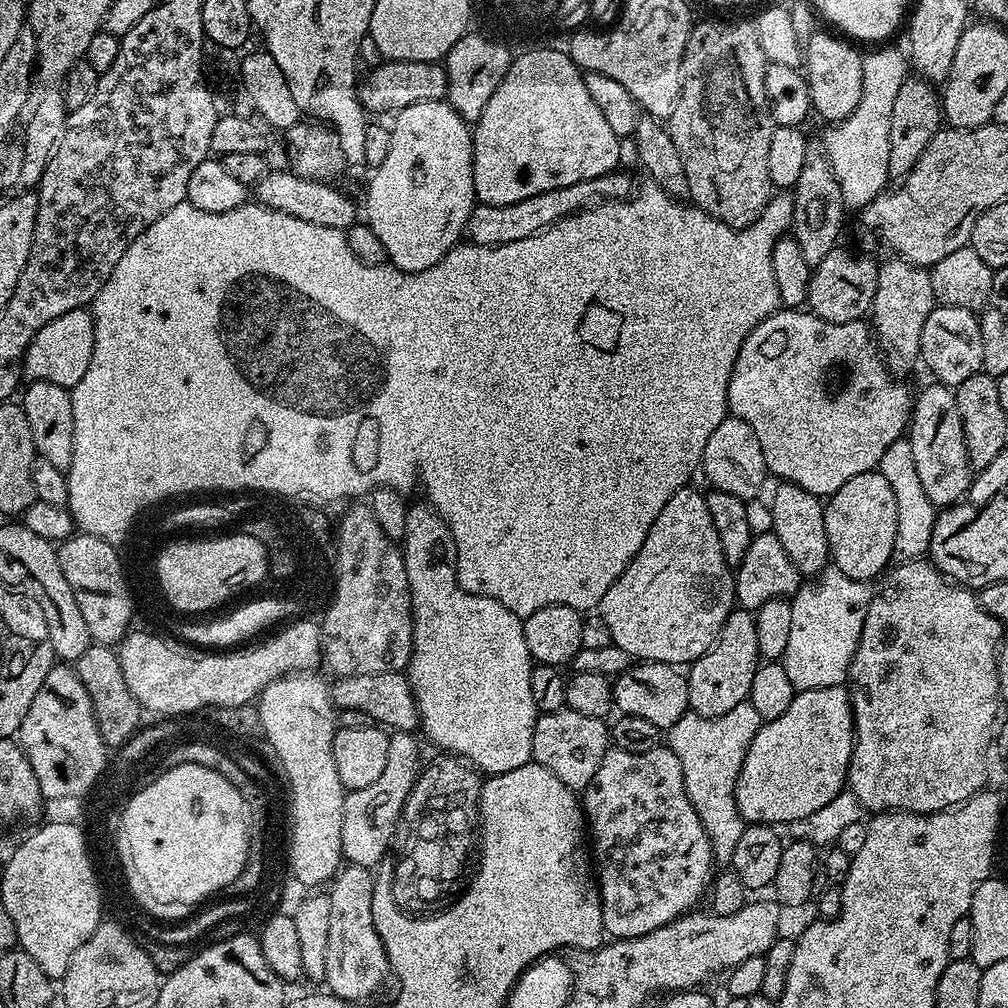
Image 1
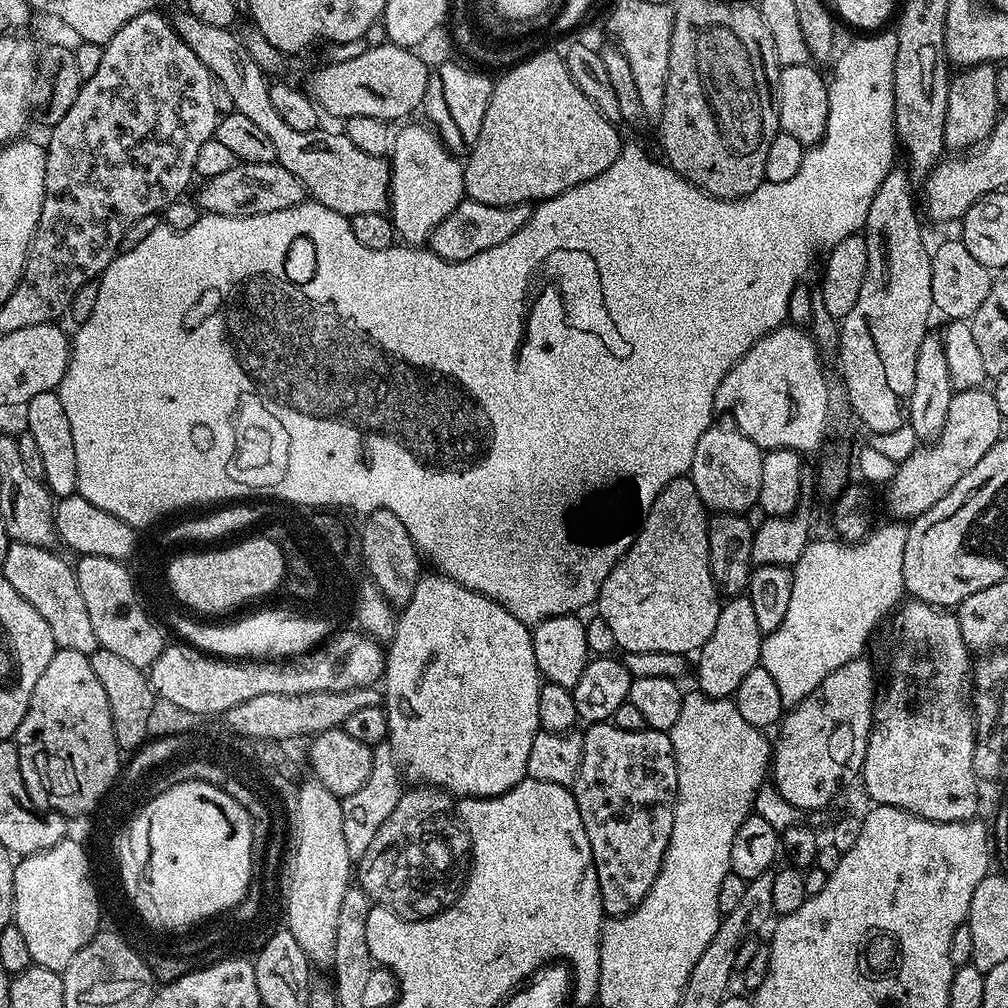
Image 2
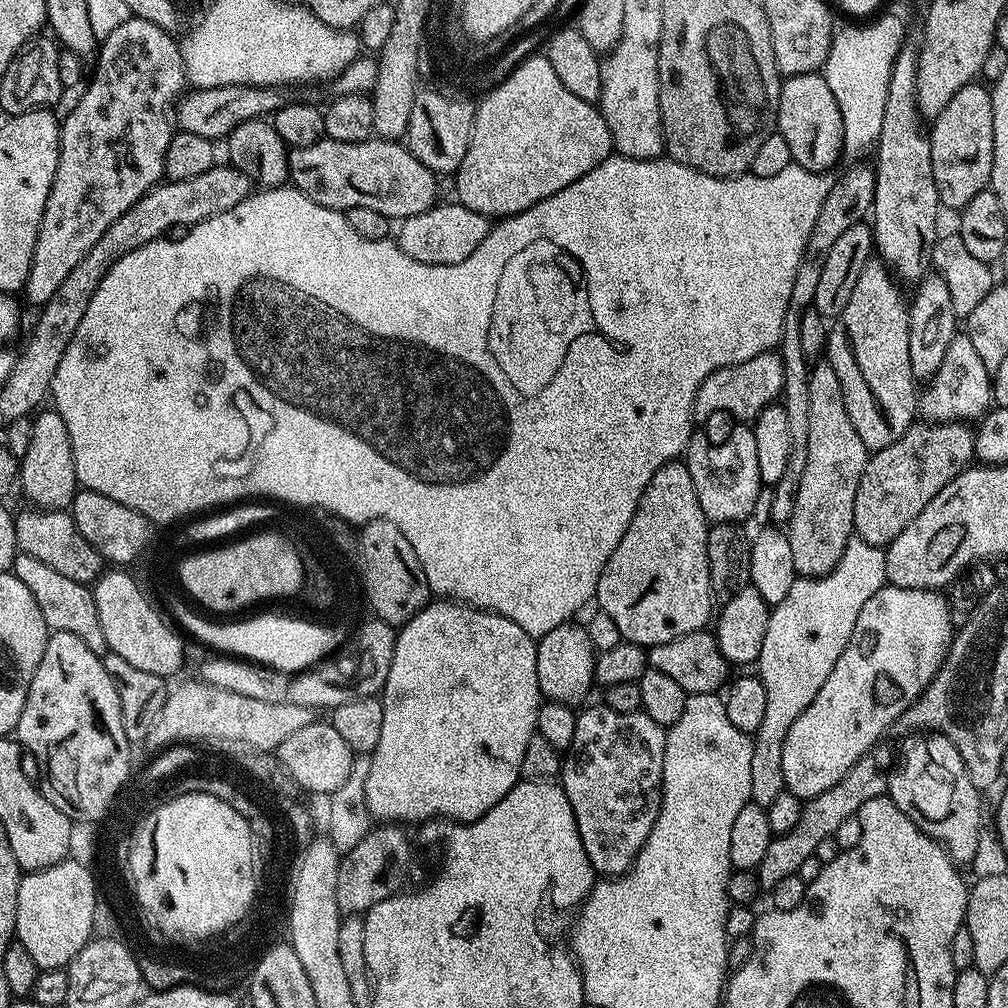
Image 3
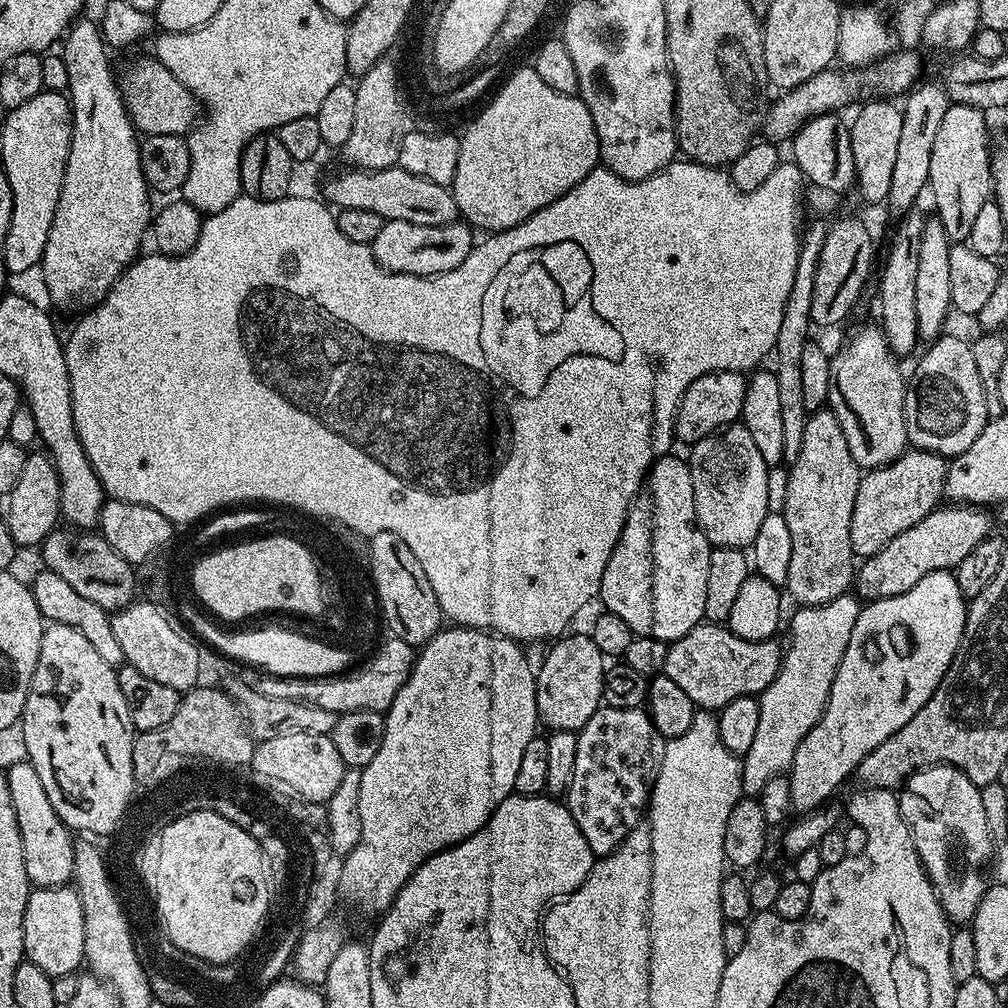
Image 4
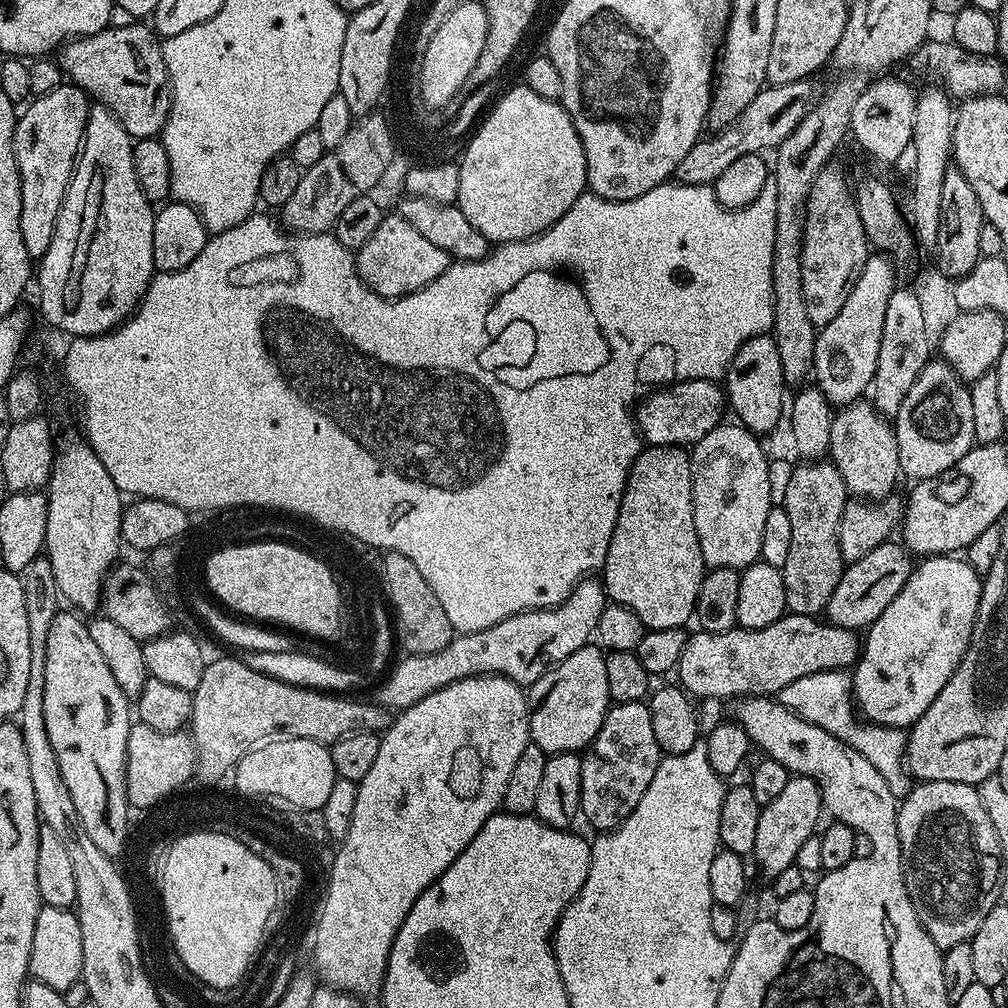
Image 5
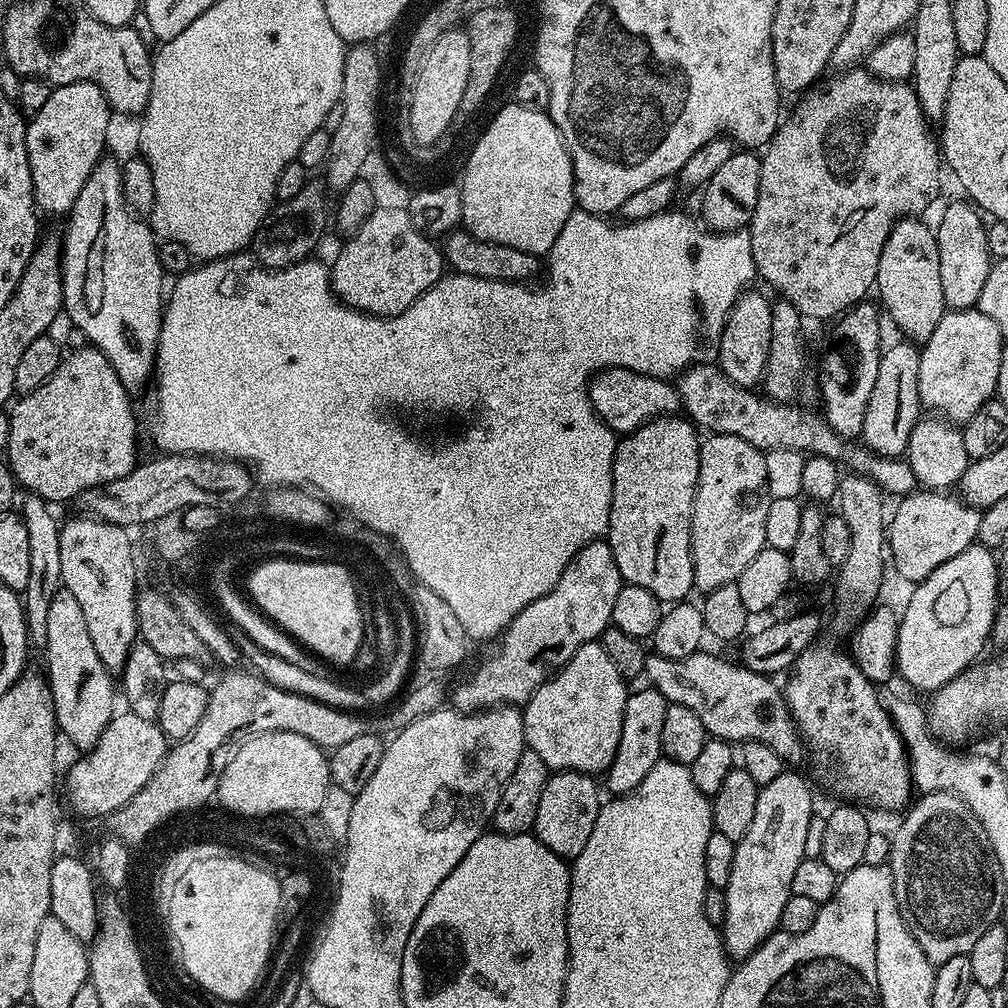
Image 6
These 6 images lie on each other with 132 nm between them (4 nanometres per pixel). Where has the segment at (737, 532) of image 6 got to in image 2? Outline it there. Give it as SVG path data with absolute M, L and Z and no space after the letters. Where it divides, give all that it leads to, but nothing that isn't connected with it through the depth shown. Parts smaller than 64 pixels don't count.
M713 423L698 438L690 478L702 498L704 507L713 513L747 513L757 507L762 486L762 458L764 452L745 432L735 426Z

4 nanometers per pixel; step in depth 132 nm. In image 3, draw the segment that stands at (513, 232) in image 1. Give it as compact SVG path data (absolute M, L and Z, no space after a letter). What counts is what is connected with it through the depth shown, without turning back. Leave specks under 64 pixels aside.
M437 203L422 214L414 214L399 221L398 243L403 252L410 254L410 258L427 264L466 262L466 258L470 258L470 254L474 254L474 250L482 246L482 238L486 238L486 234L493 226L493 221L470 210L464 204L451 203Z

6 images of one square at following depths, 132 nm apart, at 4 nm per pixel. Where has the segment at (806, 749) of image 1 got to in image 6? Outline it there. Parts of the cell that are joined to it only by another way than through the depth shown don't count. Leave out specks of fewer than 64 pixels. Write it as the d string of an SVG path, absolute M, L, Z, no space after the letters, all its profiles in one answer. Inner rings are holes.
M979 542L971 544L962 554L954 554L950 562L942 562L934 574L915 585L912 597L899 617L898 642L896 643L896 667L912 688L935 694L946 682L972 667L981 659L984 643L989 643L996 621L996 594L998 591L998 560L993 549L984 548ZM786 770L774 778L774 782L763 785L758 794L758 806L754 806L754 819L750 821L750 830L736 841L734 866L730 869L730 882L723 889L725 894L725 918L722 925L724 948L729 957L743 958L748 956L766 938L780 927L782 909L793 895L792 883L794 870L806 859L806 830L810 830L810 822L814 815L812 809L812 792L804 785L802 777L796 770Z

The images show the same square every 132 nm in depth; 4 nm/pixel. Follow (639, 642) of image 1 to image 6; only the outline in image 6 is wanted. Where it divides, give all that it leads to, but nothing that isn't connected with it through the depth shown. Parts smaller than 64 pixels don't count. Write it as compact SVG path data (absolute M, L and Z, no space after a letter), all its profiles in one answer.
M683 415L656 416L634 433L617 443L612 471L612 509L608 523L607 542L618 562L624 584L642 586L662 602L687 601L694 592L692 561L692 503L700 477L701 433Z

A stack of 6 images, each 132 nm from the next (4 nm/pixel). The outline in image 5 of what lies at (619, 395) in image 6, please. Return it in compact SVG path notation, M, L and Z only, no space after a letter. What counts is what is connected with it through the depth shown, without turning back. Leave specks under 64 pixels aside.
M681 380L649 391L637 403L634 415L640 435L649 445L695 446L722 423L724 408L726 412L726 392L717 381Z

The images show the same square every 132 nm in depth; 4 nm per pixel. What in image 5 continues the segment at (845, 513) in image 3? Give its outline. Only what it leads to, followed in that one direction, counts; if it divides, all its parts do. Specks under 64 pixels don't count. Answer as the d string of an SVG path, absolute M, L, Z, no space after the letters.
M807 461L798 466L789 473L789 485L782 505L789 515L793 540L781 572L786 586L786 610L793 615L816 616L827 609L830 595L841 581L846 567L837 534L848 491L832 461Z

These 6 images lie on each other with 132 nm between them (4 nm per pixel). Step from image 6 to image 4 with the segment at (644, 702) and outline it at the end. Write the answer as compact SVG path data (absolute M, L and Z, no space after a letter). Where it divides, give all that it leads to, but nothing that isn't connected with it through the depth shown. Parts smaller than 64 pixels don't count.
M607 706L599 708L590 718L590 722L586 722L586 726L582 726L580 731L576 733L576 737L578 738L578 754L574 754L574 770L572 771L572 780L568 784L566 803L574 822L578 822L578 830L582 830L582 838L586 838L593 857L609 856L644 819L644 813L648 806L648 797L652 795L656 775L662 766L662 754L664 753L666 740L665 737L661 736L660 731L652 725L652 720L647 711L638 708L610 708Z

